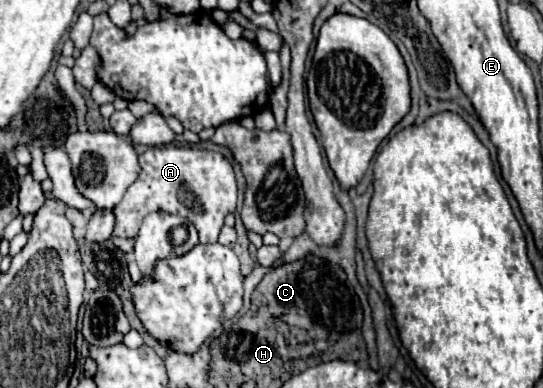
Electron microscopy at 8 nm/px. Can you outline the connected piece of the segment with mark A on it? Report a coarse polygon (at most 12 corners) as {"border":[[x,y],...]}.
{"border":[[200,146],[146,148],[114,208],[114,236],[144,216],[188,218],[214,244],[236,210],[230,160]]}

